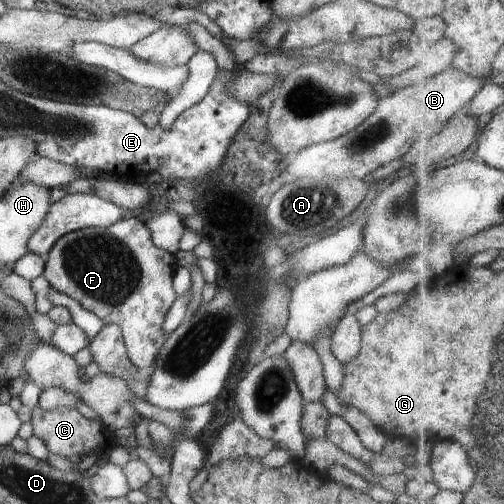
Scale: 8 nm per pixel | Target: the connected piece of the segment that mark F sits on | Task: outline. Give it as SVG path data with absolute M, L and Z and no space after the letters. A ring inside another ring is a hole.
M133 216L119 218L107 228L85 227L65 233L48 250L42 275L51 289L75 300L103 324L117 324L129 360L137 368L145 368L166 338L161 325L176 298L172 277L177 267L174 254L155 248L149 229Z

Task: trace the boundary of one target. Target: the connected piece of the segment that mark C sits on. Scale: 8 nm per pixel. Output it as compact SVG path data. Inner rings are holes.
M38 406L30 409L30 423L32 435L36 436L46 446L49 453L57 454L59 457L67 458L70 456L83 454L105 454L106 450L112 450L117 446L111 430L105 428L101 420L85 418L73 408L51 408L51 410L41 410Z

